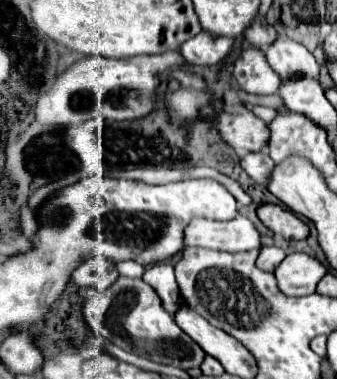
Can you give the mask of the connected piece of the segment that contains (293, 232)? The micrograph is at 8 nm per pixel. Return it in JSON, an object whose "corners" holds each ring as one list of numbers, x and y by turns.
{"corners":[[262,204,258,208,258,218,266,228,286,240,306,240,310,234,310,228,300,218,274,204]]}

